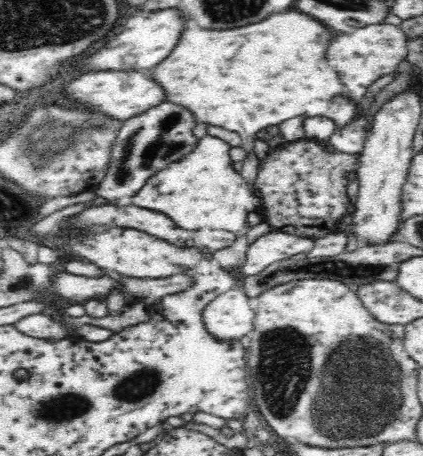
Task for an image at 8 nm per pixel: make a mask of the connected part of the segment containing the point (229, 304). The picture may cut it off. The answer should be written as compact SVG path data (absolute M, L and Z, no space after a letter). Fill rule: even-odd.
M233 288L218 296L203 317L205 326L213 336L228 340L249 335L253 330L255 315L251 299L243 290Z

